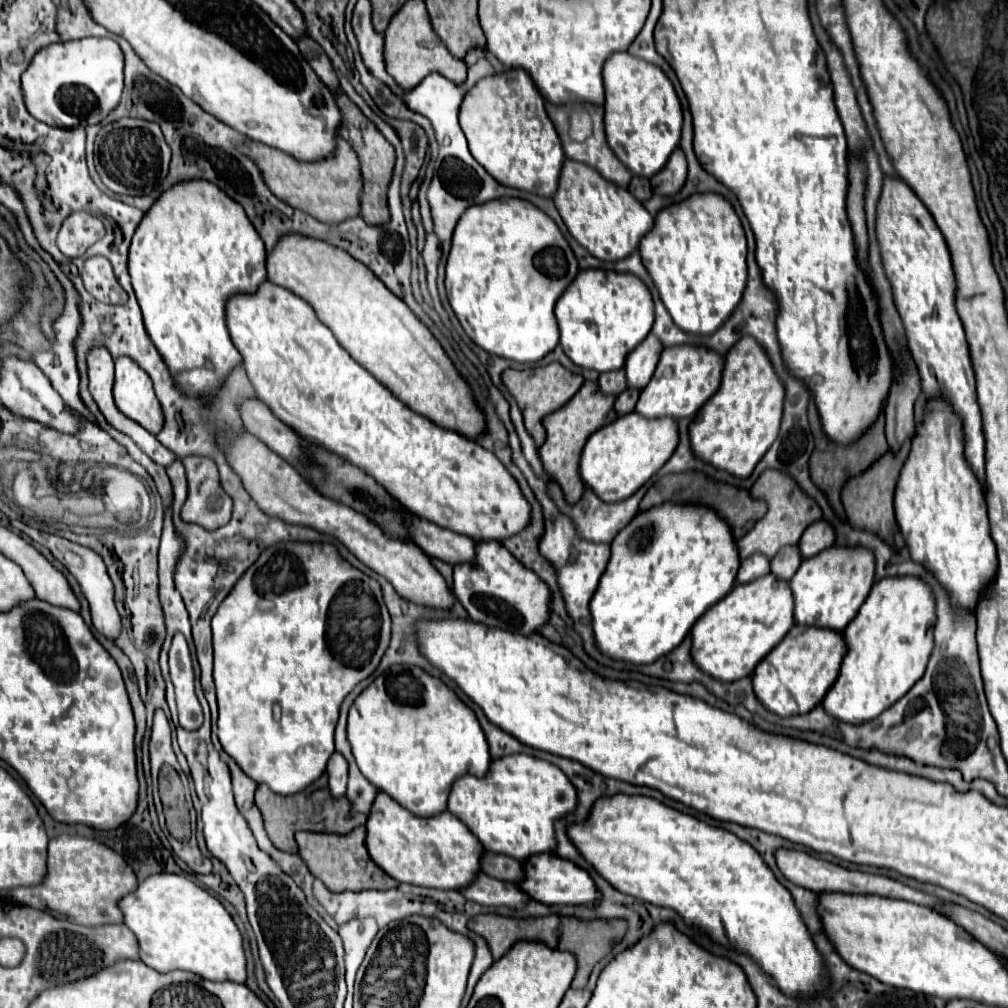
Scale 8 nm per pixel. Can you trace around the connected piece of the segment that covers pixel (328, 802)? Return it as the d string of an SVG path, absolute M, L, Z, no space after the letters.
M321 776L305 794L295 794L289 798L279 798L273 794L267 786L259 786L255 792L255 804L261 810L263 816L263 826L277 850L285 850L295 854L297 852L297 842L295 842L295 832L297 830L307 830L307 832L319 832L319 834L349 834L353 828L365 824L365 816L357 814L351 816L351 806L347 798L331 798L329 788L327 788L327 776Z

